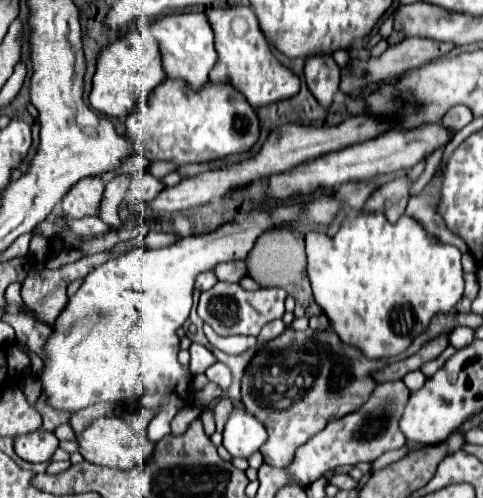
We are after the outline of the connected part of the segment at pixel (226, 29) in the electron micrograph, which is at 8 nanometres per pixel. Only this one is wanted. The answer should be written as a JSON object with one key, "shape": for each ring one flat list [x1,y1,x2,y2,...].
{"shape":[[249,6,209,10,207,18,215,32,217,50,217,62,209,72,211,82,231,82,249,100,249,104,253,104,253,108,273,104,283,98,293,98,299,92,299,78,283,64,279,64,271,54,259,22]]}

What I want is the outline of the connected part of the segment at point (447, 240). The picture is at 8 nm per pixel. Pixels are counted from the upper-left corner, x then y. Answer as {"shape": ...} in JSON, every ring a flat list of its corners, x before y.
{"shape":[[436,171,430,182,427,184,427,188,411,200,407,204,407,210,405,214,415,218,425,230,429,236,437,238,439,242,443,244,451,244,455,248,461,250,461,254,467,252,467,246,465,242,459,238,459,236,453,236,453,232,449,232,441,220,441,216,435,214,435,204,440,200,440,187,443,181,443,172]]}

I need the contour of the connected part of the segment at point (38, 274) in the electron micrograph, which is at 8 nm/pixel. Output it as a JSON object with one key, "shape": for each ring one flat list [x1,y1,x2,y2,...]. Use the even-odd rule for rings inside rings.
{"shape":[[101,252,101,254,93,254,93,256,85,256,77,262,71,262,71,264,65,264,57,270,49,270,49,268,39,268,39,270,31,270,29,276,23,280,23,288,21,288,21,296,23,296,23,302,33,308,33,312,37,312,37,316,41,316,41,322,55,322,59,318,59,314,63,312,65,304,67,304,67,286,73,282,73,280,79,280,79,278,85,278,93,268,105,264,107,260,115,258,115,254,111,252]]}

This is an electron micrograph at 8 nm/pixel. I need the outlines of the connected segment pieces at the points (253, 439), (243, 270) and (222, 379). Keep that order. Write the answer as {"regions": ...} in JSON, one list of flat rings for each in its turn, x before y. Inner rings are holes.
{"regions":[[[233,408,223,430,223,446,227,448,227,452,231,456,249,458,261,448,265,440,267,440,265,426,259,424,253,414]],[[229,262,229,264,219,264,215,270,219,280,223,282,241,282,241,278,247,276,247,264,245,262]],[[221,362,213,364,205,374,207,374,207,378,209,378,211,382,219,384,219,386,223,388,223,392,229,390,229,386,231,386,231,370,229,370,225,364,221,364]]]}

